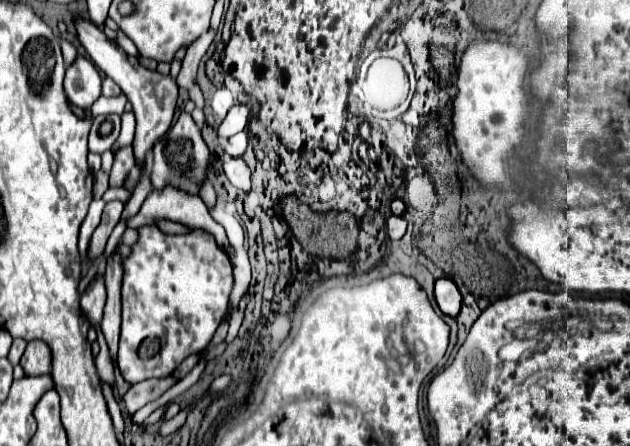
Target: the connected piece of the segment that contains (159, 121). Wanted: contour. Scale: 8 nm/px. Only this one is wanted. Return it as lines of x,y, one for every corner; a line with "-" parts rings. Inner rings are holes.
76,19
76,29
78,29
78,39
82,43
82,47
86,49
88,57
94,61
94,65
110,75
110,79
116,81
116,85
122,89
122,93
128,97
128,101
132,103
132,111
136,115
136,137
134,137
134,155
138,165
144,165
148,151
152,149
152,145
170,129
172,125
172,117
174,117
174,109
176,109
176,99
178,99
178,85
176,79
168,77
168,75
158,75
146,67
142,67
138,63
136,57
126,55
118,43
110,41
102,29
98,29
94,23
84,21
84,19

